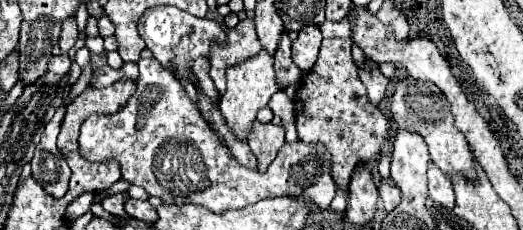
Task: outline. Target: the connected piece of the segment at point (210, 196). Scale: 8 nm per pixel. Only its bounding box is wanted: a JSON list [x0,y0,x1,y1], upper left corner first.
[79,57,335,211]

